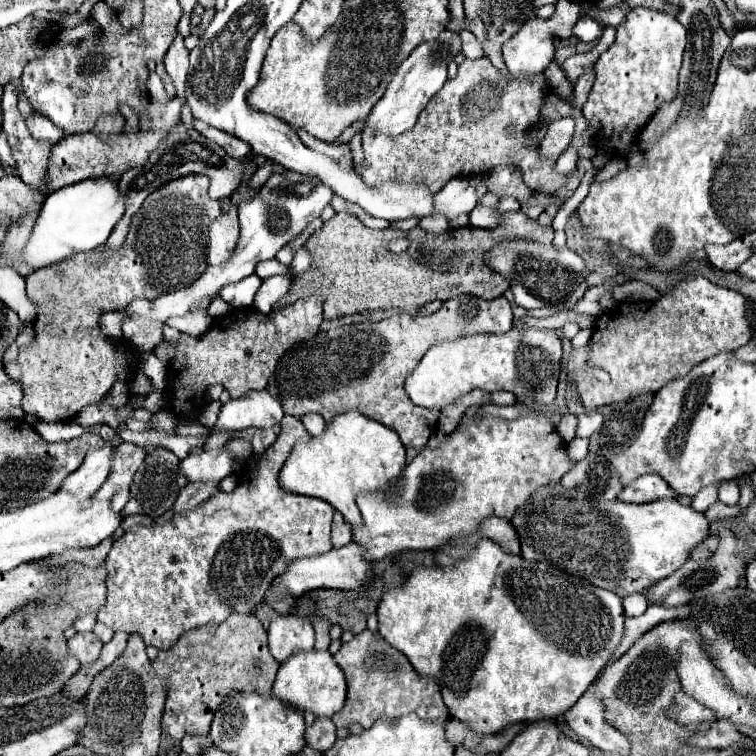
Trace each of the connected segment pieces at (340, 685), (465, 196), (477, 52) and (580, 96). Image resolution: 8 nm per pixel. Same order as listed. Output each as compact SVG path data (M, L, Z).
M310 650L310 652L298 652L292 654L278 670L272 696L276 696L282 702L288 702L288 706L300 710L300 712L312 712L314 716L334 716L342 710L346 700L346 678L340 670L340 666L334 662L332 654L328 650Z
M462 176L452 178L442 190L434 194L434 210L438 210L438 214L444 214L448 220L472 212L476 204L476 190L468 184L468 178Z
M460 30L458 34L460 34L460 38L462 38L462 54L464 54L466 58L484 56L484 50L480 48L480 42L476 40L476 36L474 36L470 30Z
M588 70L576 84L574 84L574 102L572 106L576 110L582 110L582 106L586 104L586 98L588 98L588 92L592 88L592 82L594 82L594 72Z

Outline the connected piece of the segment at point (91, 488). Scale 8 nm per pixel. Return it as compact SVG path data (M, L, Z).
M104 424L100 428L100 436L104 438L104 446L100 446L98 450L90 450L90 454L86 454L82 466L62 482L60 490L82 498L82 496L92 496L98 490L98 486L102 486L102 482L106 480L106 474L110 470L112 440L116 436L116 430L110 428L108 424Z

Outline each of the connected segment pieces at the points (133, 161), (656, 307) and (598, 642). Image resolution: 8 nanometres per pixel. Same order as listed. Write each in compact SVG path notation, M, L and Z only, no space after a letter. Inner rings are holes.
M94 132L86 134L72 134L64 136L50 152L48 158L48 170L46 170L46 188L48 190L58 190L62 186L94 178L98 174L108 174L108 176L122 176L126 170L132 166L144 166L146 158L158 146L158 142L166 138L166 132L138 132L138 134L112 134L110 138L102 138Z
M688 276L686 280L682 280L682 282L674 288L672 294L666 294L666 296L662 296L662 298L656 300L656 302L620 302L620 304L616 304L612 310L606 310L606 312L598 318L598 322L594 324L594 334L592 334L592 340L588 342L588 346L578 348L578 350L572 352L572 356L570 356L570 360L568 360L568 372L570 372L570 376L576 374L576 376L572 376L572 380L574 380L576 386L578 386L578 396L582 398L582 404L584 404L586 408L600 408L600 406L614 404L614 402L622 402L622 400L628 400L628 398L646 394L646 392L656 392L656 390L660 390L662 386L666 386L668 382L686 376L694 366L698 366L698 364L704 362L706 358L716 356L718 352L736 350L736 348L744 346L748 340L750 340L750 326L748 326L748 320L746 320L746 298L744 298L740 292L734 292L734 290L730 290L730 288L722 288L722 286L712 284L710 280L706 280L706 278L702 278L702 276ZM588 362L590 362L592 366L604 368L604 370L610 374L610 378L612 378L610 384L600 384L600 382L596 382L596 380L590 376L590 372L588 372Z
M482 538L478 542L478 546L472 550L472 554L468 558L464 558L458 566L416 568L410 574L410 578L404 582L404 586L388 590L382 596L382 602L378 606L378 622L380 622L378 632L394 648L398 648L398 650L402 650L402 654L406 654L406 658L410 660L410 664L416 668L416 672L420 676L434 676L434 682L442 686L440 694L444 698L444 704L450 710L450 716L466 722L470 726L470 730L474 730L476 734L496 734L502 728L506 728L508 724L548 720L548 718L558 718L560 714L564 714L588 690L588 686L596 680L596 676L608 662L610 654L618 648L620 640L624 638L624 618L626 618L626 614L622 608L622 598L618 598L618 594L596 588L588 580L566 574L566 572L558 570L556 566L550 566L544 562L528 562L522 556L508 554L496 542Z

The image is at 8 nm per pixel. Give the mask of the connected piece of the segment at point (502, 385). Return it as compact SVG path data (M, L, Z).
M512 328L506 334L474 334L466 338L458 338L454 342L444 342L432 346L426 356L420 360L416 370L408 376L406 380L406 392L408 396L416 402L416 406L422 408L446 408L460 396L480 388L486 392L496 392L496 390L508 390L516 396L526 396L536 400L536 404L548 406L556 398L556 384L558 384L558 374L560 374L560 362L562 362L562 342L560 334L556 330L546 330L546 328Z

